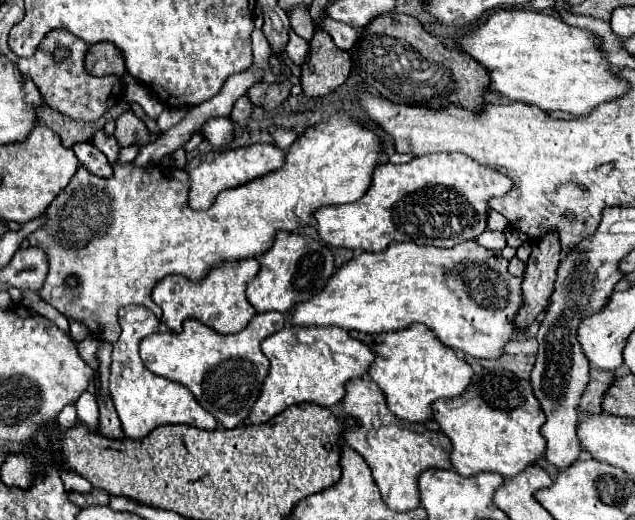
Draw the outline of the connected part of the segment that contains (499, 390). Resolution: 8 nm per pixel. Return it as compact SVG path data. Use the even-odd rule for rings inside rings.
M508 370L476 374L462 396L434 402L434 420L452 440L454 450L450 458L460 476L496 472L512 478L524 468L534 466L546 450L546 440L540 434L544 418L530 382Z

